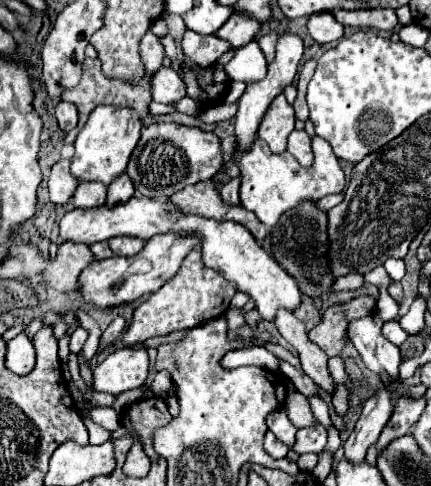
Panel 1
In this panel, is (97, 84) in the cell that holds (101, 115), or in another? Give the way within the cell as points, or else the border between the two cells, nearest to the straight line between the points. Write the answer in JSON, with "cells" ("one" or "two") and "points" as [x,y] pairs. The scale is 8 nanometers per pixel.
{"cells":"two","points":[[73,144],[83,125],[91,116],[92,110],[99,105],[118,105],[133,108],[136,112],[140,113],[144,122]]}

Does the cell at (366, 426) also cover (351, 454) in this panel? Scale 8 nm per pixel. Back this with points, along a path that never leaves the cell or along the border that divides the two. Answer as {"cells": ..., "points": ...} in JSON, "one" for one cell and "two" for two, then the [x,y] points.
{"cells":"one","points":[[353,452]]}

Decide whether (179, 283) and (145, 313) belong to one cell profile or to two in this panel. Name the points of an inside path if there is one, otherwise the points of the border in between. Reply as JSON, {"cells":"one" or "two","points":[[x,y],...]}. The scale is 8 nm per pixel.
{"cells":"one","points":[[163,303]]}

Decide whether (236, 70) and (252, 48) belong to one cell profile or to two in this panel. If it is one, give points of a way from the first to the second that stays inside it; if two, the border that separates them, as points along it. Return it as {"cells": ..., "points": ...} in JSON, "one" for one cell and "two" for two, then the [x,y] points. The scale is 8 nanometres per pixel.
{"cells":"one","points":[[242,59]]}

